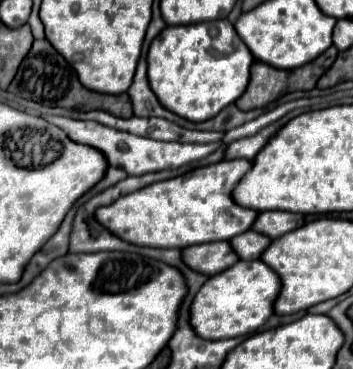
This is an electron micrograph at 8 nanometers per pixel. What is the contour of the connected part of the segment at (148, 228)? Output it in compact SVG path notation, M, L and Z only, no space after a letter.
M224 159L214 165L198 167L186 175L152 183L144 187L144 191L134 191L126 197L120 197L108 207L100 207L96 211L96 219L120 239L142 247L184 249L196 243L220 239L230 241L232 237L252 229L252 221L256 221L258 215L254 209L244 209L232 199L236 183L250 169L252 161L248 159Z

